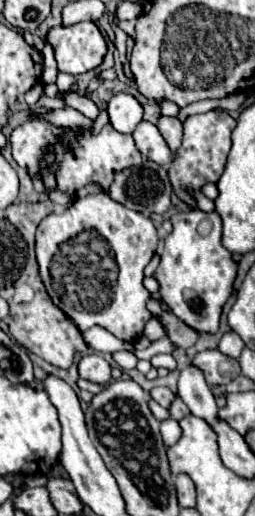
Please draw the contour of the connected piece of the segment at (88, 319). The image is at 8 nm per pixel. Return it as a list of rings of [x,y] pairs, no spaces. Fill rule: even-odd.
[[[108,193],[86,195],[84,199],[76,201],[72,207],[68,207],[64,213],[48,215],[46,219],[40,221],[38,231],[36,231],[36,257],[38,257],[38,265],[40,265],[40,277],[42,277],[44,285],[46,285],[46,291],[52,297],[52,301],[72,319],[72,323],[80,331],[86,331],[86,329],[90,329],[94,325],[100,325],[100,327],[108,329],[114,337],[118,337],[122,341],[128,341],[128,343],[136,341],[142,335],[144,325],[152,317],[150,311],[146,309],[146,303],[148,303],[148,299],[152,299],[152,295],[142,285],[142,279],[144,279],[144,267],[154,257],[156,247],[158,247],[158,235],[156,235],[154,223],[148,217],[144,217],[142,213],[126,209],[124,205],[116,203]],[[84,229],[94,229],[94,231],[98,231],[100,237],[104,237],[108,241],[108,245],[114,251],[118,269],[120,269],[120,277],[116,281],[112,305],[108,305],[108,309],[104,309],[104,313],[80,313],[80,309],[66,307],[62,303],[60,295],[52,289],[52,279],[48,277],[48,265],[50,265],[52,255],[56,253],[58,245],[68,241],[70,237],[76,237]]]

